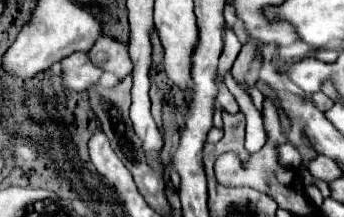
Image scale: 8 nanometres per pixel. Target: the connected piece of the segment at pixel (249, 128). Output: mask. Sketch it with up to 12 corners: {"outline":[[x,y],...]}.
{"outline":[[234,83],[226,85],[246,115],[246,149],[258,153],[266,143],[262,117],[250,97]]}

